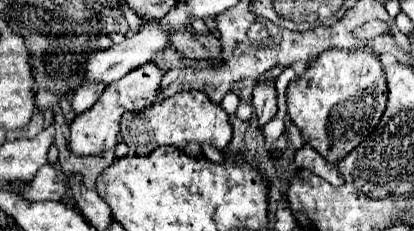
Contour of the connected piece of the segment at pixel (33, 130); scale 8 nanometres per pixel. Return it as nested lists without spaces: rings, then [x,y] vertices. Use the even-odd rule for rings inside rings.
[[[35,110],[35,114],[33,114],[33,118],[31,118],[31,122],[29,122],[29,126],[23,130],[23,134],[21,134],[21,138],[35,138],[39,132],[43,130],[43,116]]]

